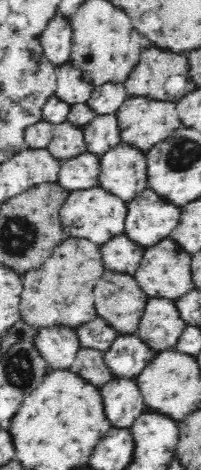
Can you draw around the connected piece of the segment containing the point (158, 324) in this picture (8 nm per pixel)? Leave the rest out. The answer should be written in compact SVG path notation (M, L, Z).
M151 298L139 322L139 336L153 352L163 352L177 344L183 328L185 322L179 318L179 312L171 300Z

